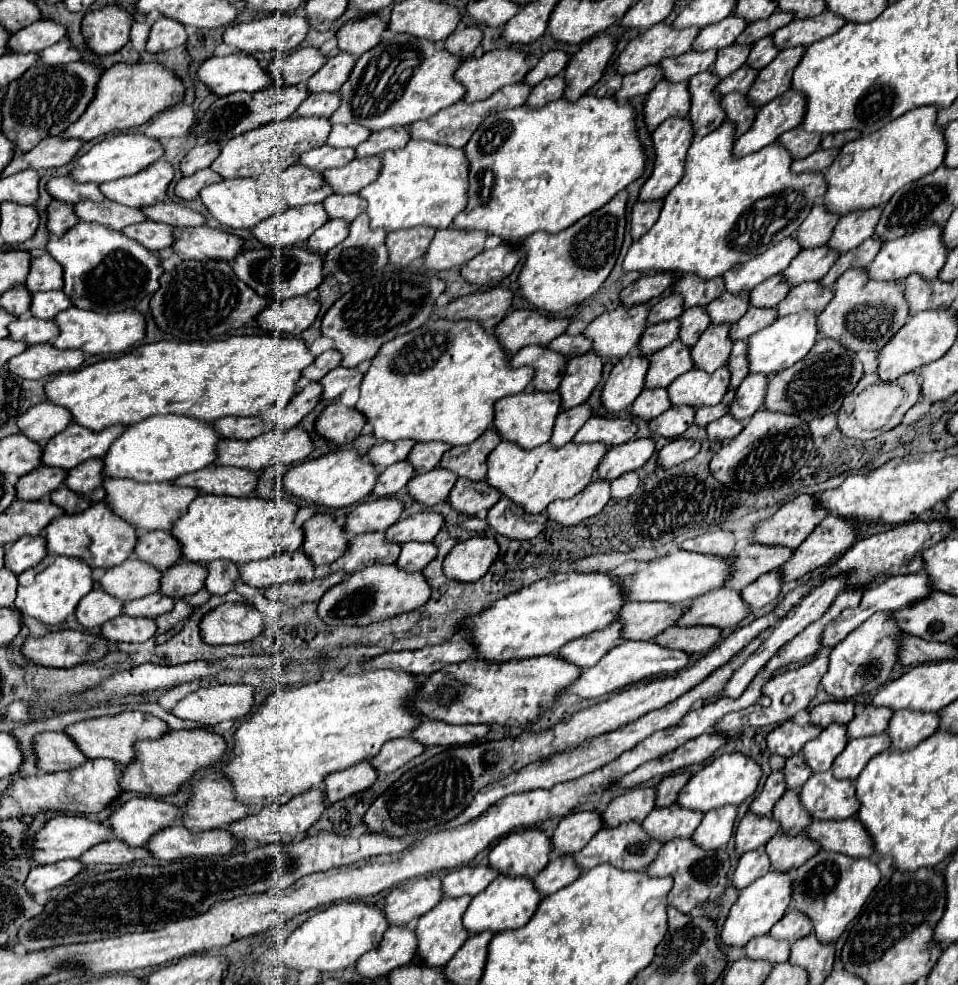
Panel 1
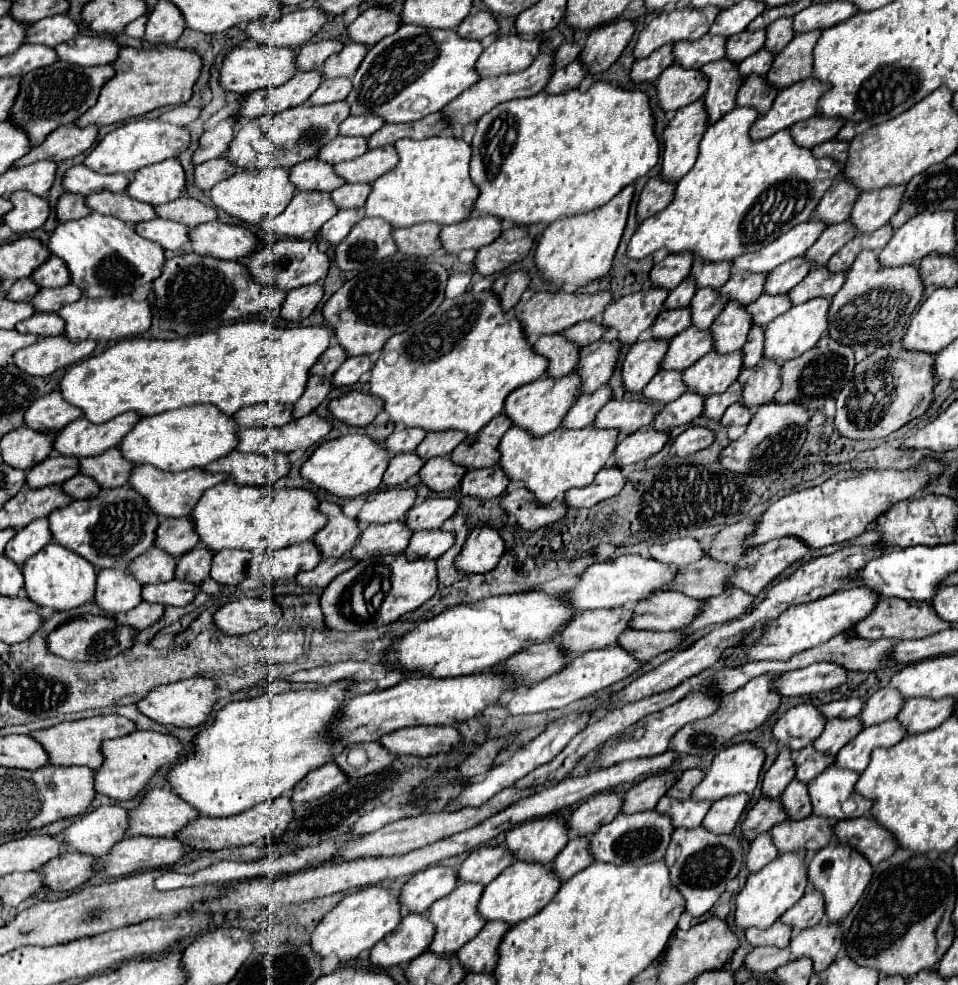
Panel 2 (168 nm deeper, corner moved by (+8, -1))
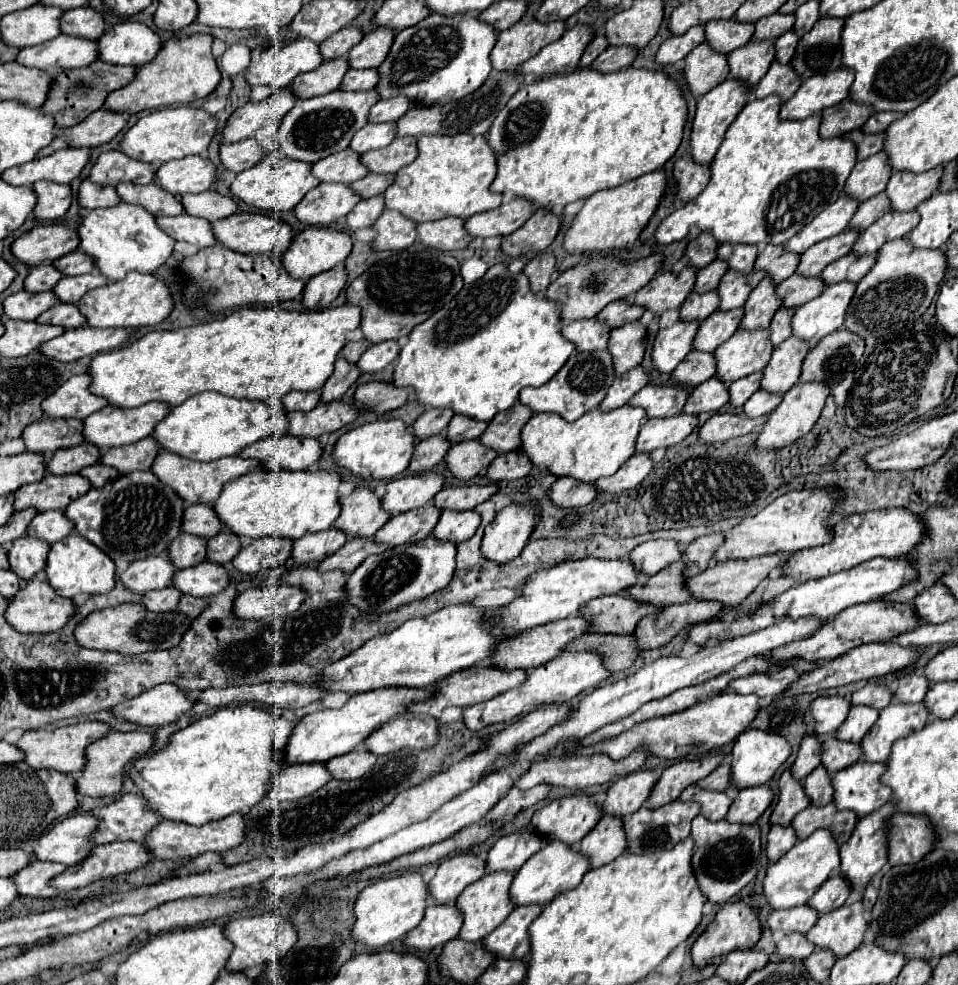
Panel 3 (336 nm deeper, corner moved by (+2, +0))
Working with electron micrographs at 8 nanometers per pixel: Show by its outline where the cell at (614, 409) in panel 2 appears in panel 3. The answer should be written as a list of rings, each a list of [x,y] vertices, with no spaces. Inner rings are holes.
[[[647,384],[633,396],[633,400],[629,400],[629,404],[645,408],[647,418],[667,418],[681,414],[689,396],[691,388],[681,384],[669,384],[669,386]]]

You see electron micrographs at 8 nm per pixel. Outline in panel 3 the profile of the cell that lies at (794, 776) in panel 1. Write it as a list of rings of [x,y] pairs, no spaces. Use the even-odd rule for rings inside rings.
[[[827,738],[823,742],[823,766],[829,770],[829,774],[835,774],[851,764],[855,764],[861,758],[861,744],[853,742],[841,742],[835,738]]]

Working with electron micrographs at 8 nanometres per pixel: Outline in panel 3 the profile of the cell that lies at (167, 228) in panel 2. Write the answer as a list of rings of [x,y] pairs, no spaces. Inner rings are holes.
[[[181,214],[181,216],[173,216],[173,218],[157,218],[157,224],[171,238],[195,244],[199,248],[213,246],[217,242],[215,232],[211,228],[211,222],[205,218]]]

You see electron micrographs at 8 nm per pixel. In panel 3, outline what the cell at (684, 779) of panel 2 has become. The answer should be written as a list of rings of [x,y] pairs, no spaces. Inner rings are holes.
[[[723,762],[717,770],[713,770],[707,778],[697,782],[697,786],[707,788],[707,790],[721,790],[721,792],[731,792],[733,786],[729,786],[729,762]]]

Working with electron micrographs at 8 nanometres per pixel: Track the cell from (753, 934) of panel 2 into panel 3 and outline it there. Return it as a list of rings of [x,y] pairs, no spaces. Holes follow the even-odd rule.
[[[795,906],[793,910],[775,910],[767,924],[769,928],[775,932],[775,930],[781,930],[785,934],[791,934],[791,932],[801,932],[801,934],[807,934],[813,924],[817,922],[819,914],[811,908],[811,906]]]

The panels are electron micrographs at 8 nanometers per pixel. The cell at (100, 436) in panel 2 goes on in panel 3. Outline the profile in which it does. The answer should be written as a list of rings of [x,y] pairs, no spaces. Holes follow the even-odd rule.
[[[149,402],[145,406],[137,406],[133,410],[117,410],[117,406],[105,406],[103,410],[91,414],[89,418],[85,418],[85,440],[99,446],[101,450],[111,448],[111,446],[125,446],[125,444],[133,444],[137,440],[147,438],[157,422],[161,422],[161,418],[165,418],[165,414],[169,414],[171,406],[165,406],[163,402]]]

